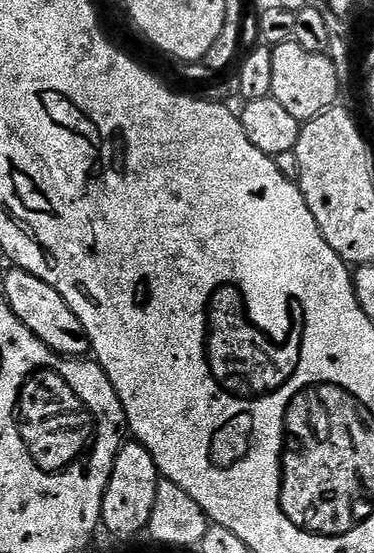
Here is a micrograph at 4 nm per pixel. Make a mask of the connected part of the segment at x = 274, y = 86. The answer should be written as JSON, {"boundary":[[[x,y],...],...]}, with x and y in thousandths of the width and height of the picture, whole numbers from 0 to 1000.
{"boundary":[[[775,72],[727,85],[725,116],[735,123],[735,139],[725,145],[725,175],[746,181],[778,210],[807,224],[850,213],[866,199],[888,199],[904,190],[901,168],[912,163],[914,136],[901,132],[896,116],[877,96],[821,94]]]}

